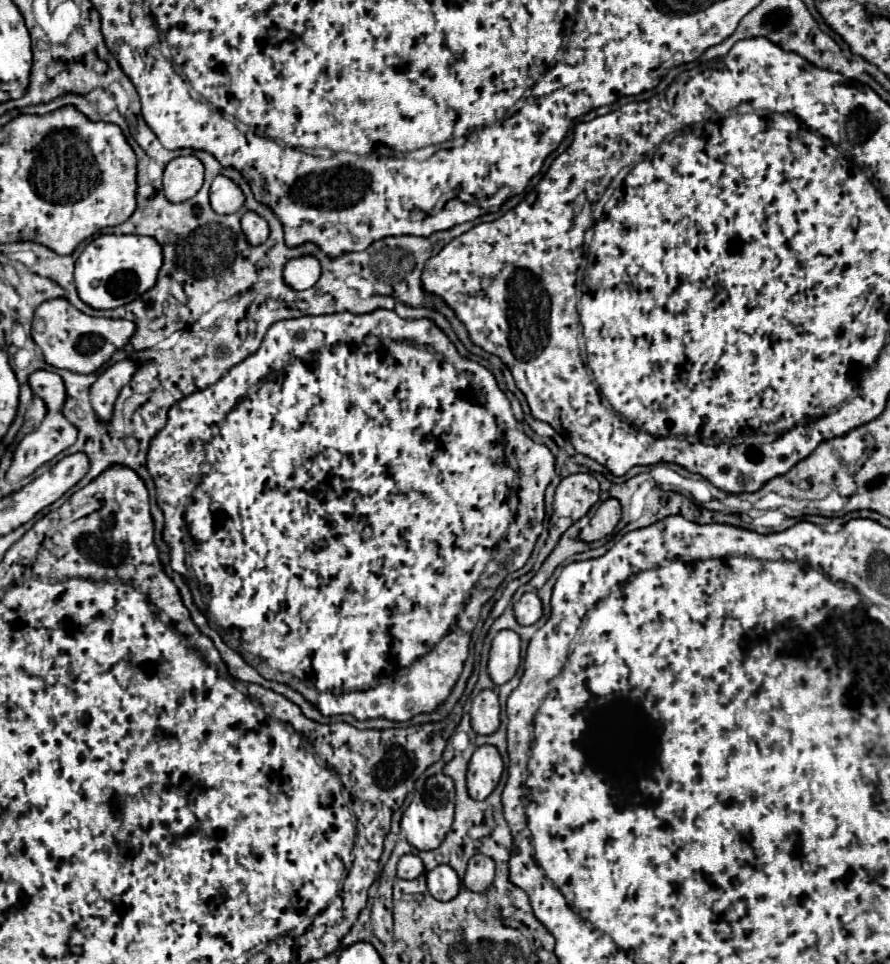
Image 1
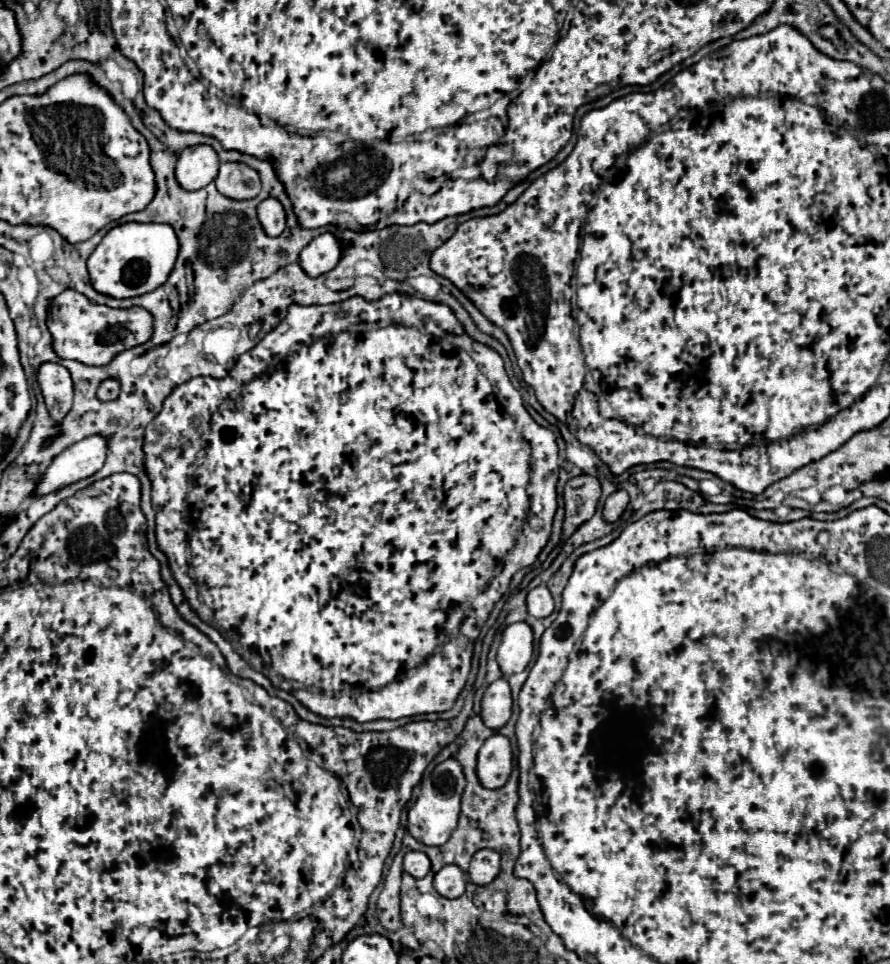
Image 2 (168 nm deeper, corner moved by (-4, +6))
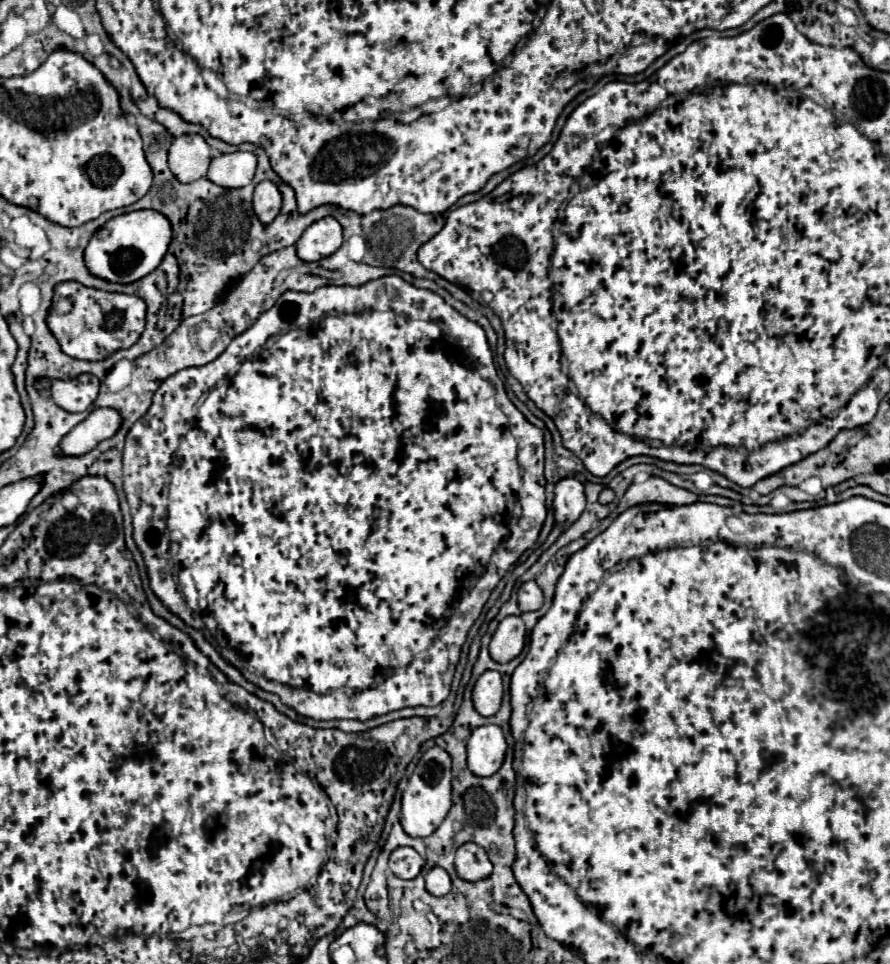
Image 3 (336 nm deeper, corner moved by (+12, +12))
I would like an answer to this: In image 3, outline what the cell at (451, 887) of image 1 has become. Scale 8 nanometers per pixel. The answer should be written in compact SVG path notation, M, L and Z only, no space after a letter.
M432 867L426 873L426 889L428 889L428 893L440 897L440 895L446 895L450 891L450 887L452 887L450 877L442 867Z

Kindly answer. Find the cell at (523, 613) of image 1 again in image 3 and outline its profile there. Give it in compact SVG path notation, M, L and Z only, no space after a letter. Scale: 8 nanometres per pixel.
M526 581L518 589L518 607L522 613L526 611L536 611L542 607L542 589L534 581Z

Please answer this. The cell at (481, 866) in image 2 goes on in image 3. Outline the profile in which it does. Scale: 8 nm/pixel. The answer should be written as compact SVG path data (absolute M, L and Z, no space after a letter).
M464 843L456 851L454 867L458 877L464 881L480 881L492 873L492 863L488 861L486 851L476 843Z

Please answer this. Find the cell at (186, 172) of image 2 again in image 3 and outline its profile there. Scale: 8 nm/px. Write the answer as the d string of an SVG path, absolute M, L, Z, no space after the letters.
M200 135L176 137L168 151L168 167L180 183L192 183L206 175L212 151Z

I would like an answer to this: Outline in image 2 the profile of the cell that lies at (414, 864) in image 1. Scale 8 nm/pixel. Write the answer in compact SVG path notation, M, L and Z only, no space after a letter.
M410 851L404 855L404 871L416 879L422 879L430 873L430 859L422 851Z

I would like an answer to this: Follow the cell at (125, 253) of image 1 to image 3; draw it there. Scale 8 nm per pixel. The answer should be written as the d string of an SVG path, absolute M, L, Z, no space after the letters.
M152 209L130 211L110 219L104 227L100 227L92 235L90 243L84 249L84 263L94 277L122 285L134 283L144 275L152 273L160 265L170 245L170 239L172 239L170 221L162 213Z

